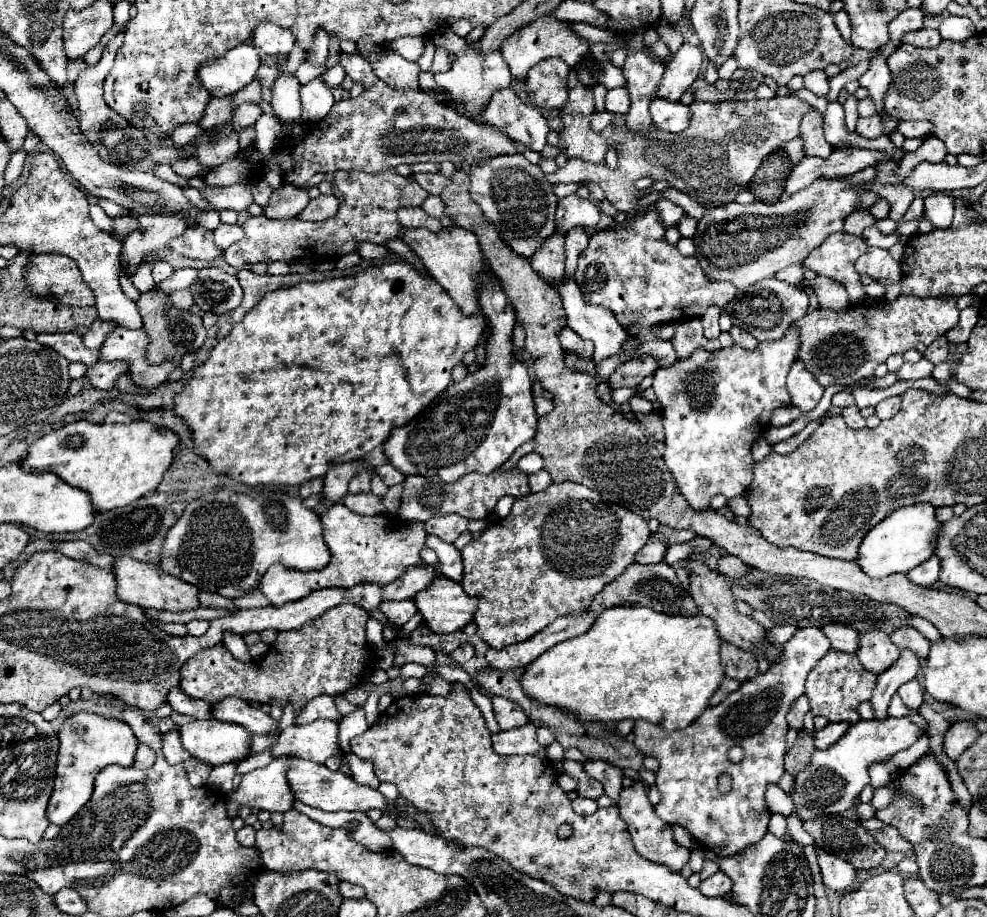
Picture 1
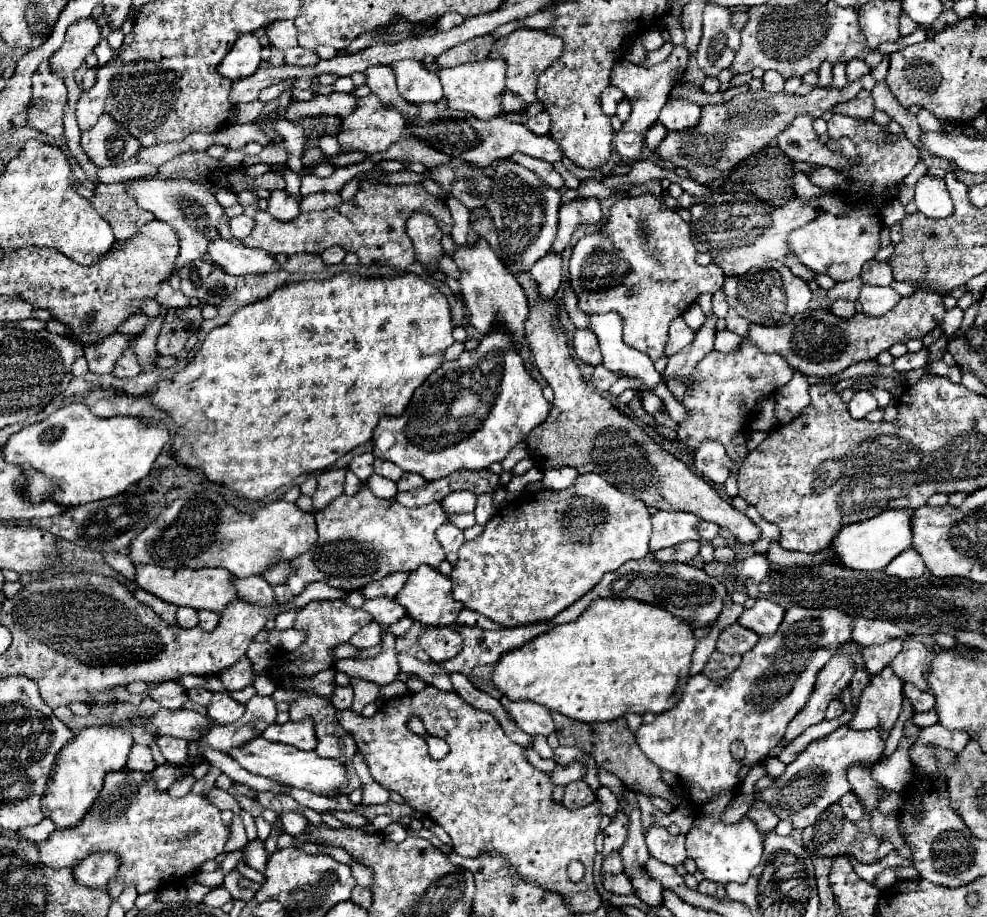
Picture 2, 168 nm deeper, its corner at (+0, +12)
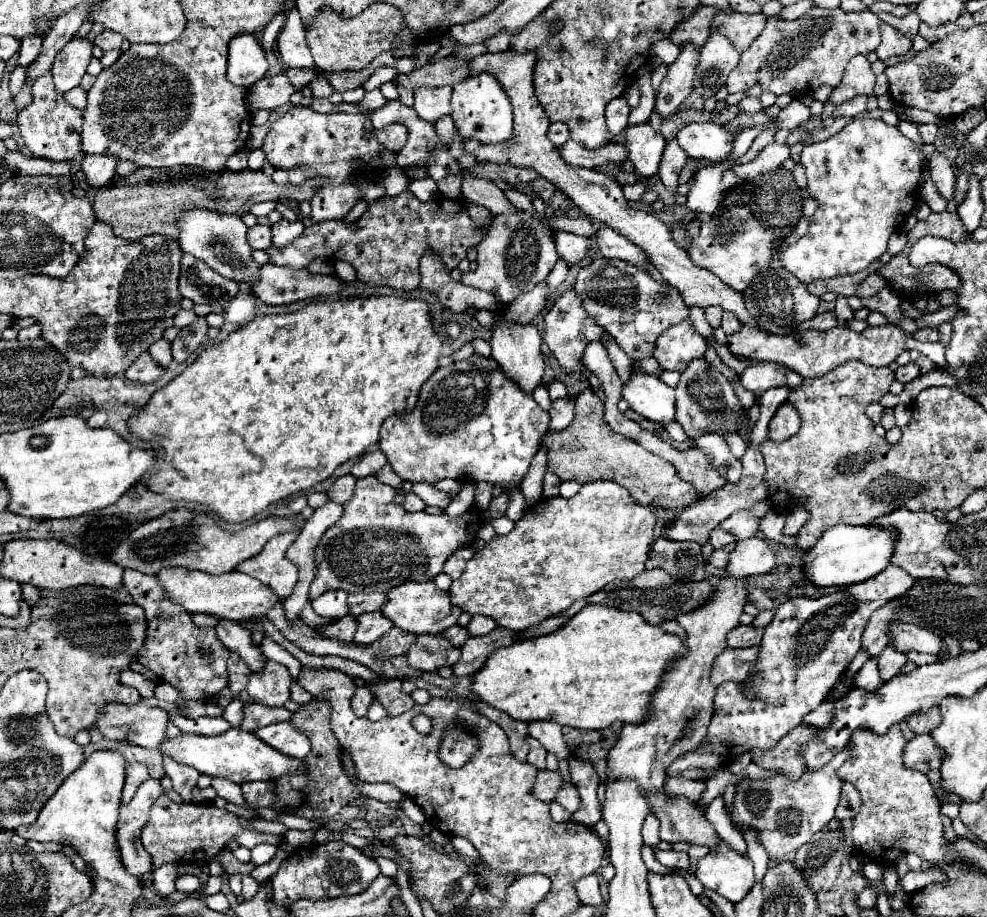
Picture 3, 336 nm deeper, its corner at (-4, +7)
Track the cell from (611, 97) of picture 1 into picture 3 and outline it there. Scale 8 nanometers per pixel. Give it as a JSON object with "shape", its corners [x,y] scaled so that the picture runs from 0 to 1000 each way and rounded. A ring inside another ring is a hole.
{"shape":[[[632,106],[618,110],[618,115],[614,117],[614,138],[616,138],[616,143],[620,147],[626,147],[630,141],[634,141],[636,125],[638,125],[638,117],[636,117]]]}

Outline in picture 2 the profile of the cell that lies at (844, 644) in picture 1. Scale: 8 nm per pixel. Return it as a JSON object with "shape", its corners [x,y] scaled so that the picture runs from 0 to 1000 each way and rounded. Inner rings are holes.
{"shape":[[[863,674],[865,683],[863,683],[863,698],[873,702],[873,704],[881,704],[881,702],[894,702],[902,696],[920,696],[920,691],[916,687],[912,687],[910,683],[906,683],[904,678],[900,676],[894,676],[894,674],[886,674],[886,676],[879,676],[879,674]]]}

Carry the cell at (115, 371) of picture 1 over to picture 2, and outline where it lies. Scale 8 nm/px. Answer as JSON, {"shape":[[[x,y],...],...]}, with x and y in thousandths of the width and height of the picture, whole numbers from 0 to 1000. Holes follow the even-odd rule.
{"shape":[[[130,382],[124,384],[124,388],[118,393],[116,403],[113,403],[113,408],[120,410],[120,412],[134,412],[134,410],[138,410],[142,406],[144,403],[140,399],[140,393],[138,393],[136,384],[130,384]]]}

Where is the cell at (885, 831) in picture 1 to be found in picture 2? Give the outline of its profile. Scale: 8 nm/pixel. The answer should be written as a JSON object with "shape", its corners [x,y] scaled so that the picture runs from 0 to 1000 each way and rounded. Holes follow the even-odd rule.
{"shape":[[[863,864],[857,866],[857,868],[851,872],[851,879],[853,879],[853,883],[855,883],[855,888],[857,888],[859,894],[869,896],[869,894],[873,892],[873,879],[871,879],[869,870],[867,870]]]}

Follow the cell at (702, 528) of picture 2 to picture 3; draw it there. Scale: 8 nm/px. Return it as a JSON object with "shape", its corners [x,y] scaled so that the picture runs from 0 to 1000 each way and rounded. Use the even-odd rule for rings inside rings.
{"shape":[[[770,546],[760,555],[744,557],[736,568],[732,568],[732,577],[738,577],[738,581],[742,581],[746,588],[760,586],[770,577],[770,568],[778,557],[780,557],[778,546]]]}

